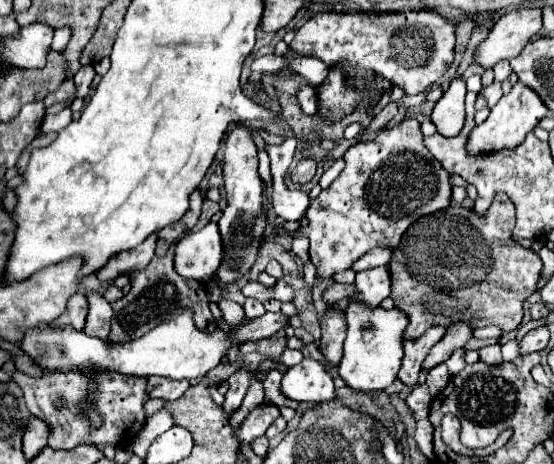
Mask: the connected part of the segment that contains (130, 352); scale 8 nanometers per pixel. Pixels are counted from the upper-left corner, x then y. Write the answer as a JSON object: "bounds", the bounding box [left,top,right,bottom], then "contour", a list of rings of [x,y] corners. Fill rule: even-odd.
{"bounds":[22,310,288,380],"contour":[[[182,310],[178,316],[172,320],[166,320],[146,332],[142,338],[132,340],[128,344],[112,344],[104,342],[92,336],[86,336],[84,332],[78,332],[74,328],[64,328],[64,330],[52,330],[52,328],[42,328],[42,332],[30,332],[26,340],[22,340],[24,352],[44,370],[82,370],[86,366],[96,366],[102,370],[118,370],[120,374],[126,376],[168,376],[174,380],[196,380],[208,374],[214,366],[220,364],[222,356],[232,348],[232,340],[246,342],[246,340],[260,340],[260,338],[270,338],[272,334],[280,332],[284,326],[288,326],[288,316],[284,314],[274,314],[266,312],[264,316],[256,320],[244,322],[240,328],[232,330],[230,334],[224,334],[220,328],[212,334],[206,334],[196,328],[192,312]]]}

